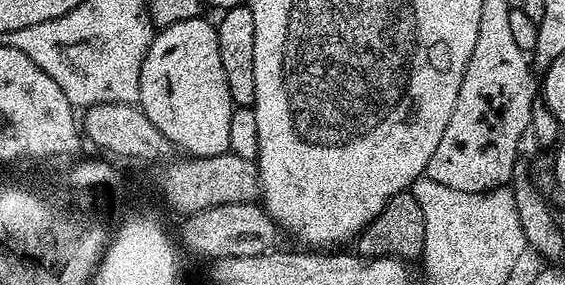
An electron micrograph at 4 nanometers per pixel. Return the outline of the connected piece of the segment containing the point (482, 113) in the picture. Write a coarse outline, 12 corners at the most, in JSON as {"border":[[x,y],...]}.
{"border":[[526,52],[469,59],[426,178],[508,184],[537,97]]}

